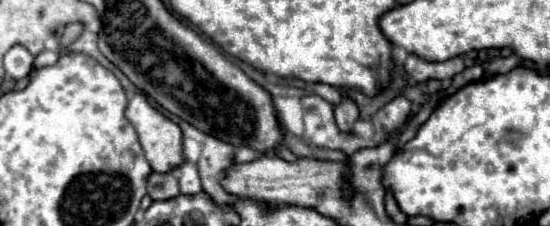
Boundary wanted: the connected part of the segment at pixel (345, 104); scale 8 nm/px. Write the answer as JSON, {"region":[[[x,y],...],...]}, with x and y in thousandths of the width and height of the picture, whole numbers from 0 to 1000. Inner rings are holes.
{"region":[[[625,438],[618,465],[607,473],[607,518],[611,518],[611,553],[622,588],[640,588],[640,562],[651,535],[647,456],[640,438]]]}

